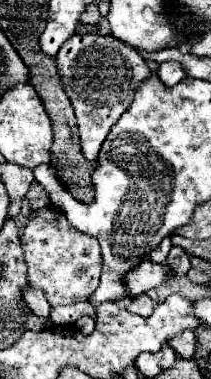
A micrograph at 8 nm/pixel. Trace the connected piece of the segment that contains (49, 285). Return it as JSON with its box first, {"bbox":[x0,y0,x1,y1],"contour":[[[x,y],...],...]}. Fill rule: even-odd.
{"bbox":[20,205,102,307],"contour":[[[54,205],[26,217],[20,243],[28,265],[28,285],[42,289],[52,307],[88,301],[98,287],[102,271],[98,241],[94,237],[86,237],[78,229],[72,229],[72,223]]]}

